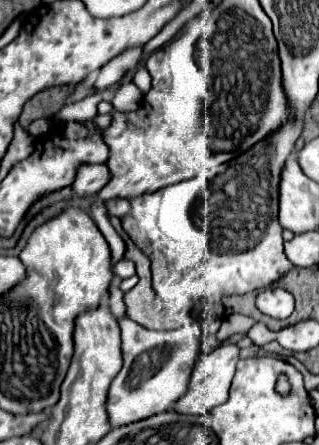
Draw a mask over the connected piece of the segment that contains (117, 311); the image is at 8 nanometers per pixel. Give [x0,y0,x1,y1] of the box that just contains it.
[107,276,125,318]

